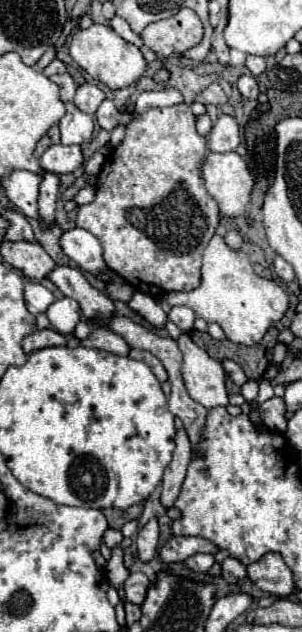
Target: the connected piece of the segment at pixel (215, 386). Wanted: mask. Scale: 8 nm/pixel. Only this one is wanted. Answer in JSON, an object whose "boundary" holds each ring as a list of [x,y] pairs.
{"boundary":[[[180,335],[178,347],[184,355],[182,375],[190,397],[204,405],[206,409],[214,409],[218,405],[228,405],[228,393],[224,385],[224,369],[218,361],[208,357],[204,349],[194,345],[190,335]]]}

